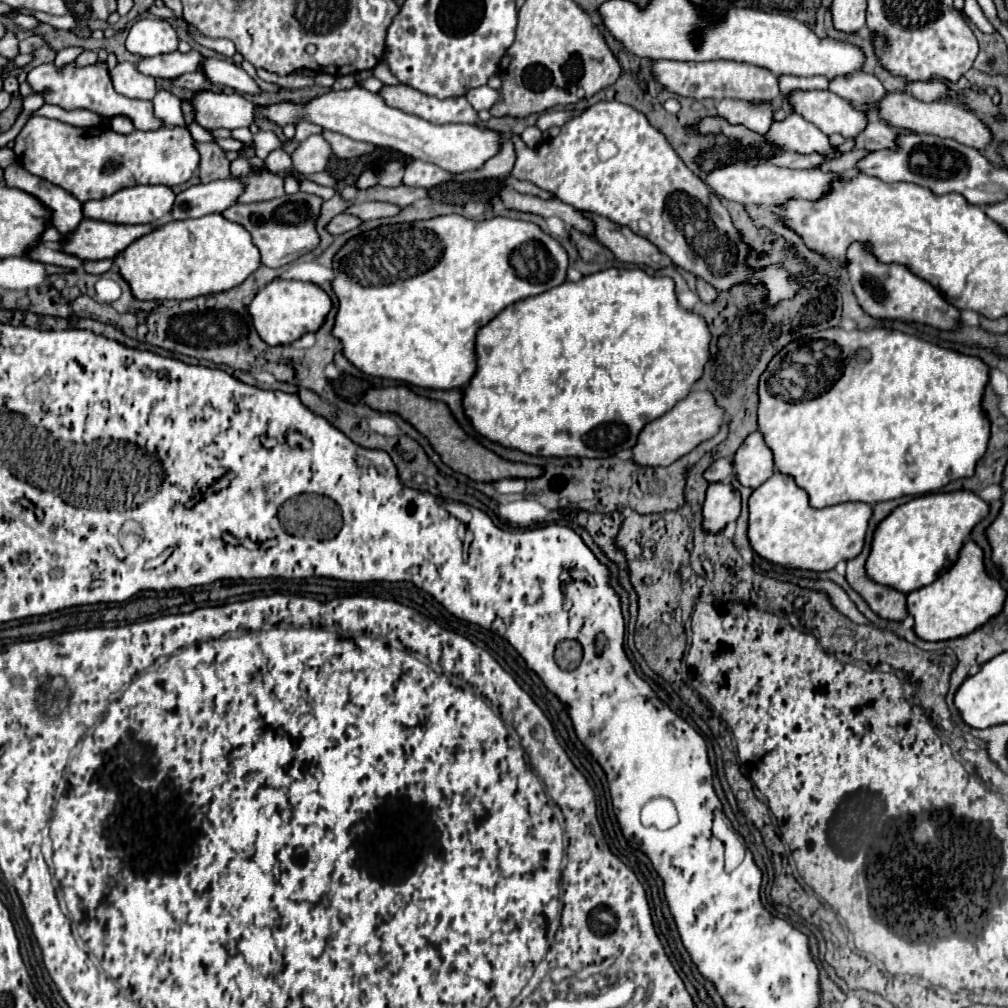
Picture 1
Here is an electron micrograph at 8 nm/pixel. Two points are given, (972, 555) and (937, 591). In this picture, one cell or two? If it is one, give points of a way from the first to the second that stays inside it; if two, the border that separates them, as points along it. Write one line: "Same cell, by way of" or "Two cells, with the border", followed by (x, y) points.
Same cell, by way of (947, 592), (937, 594)

